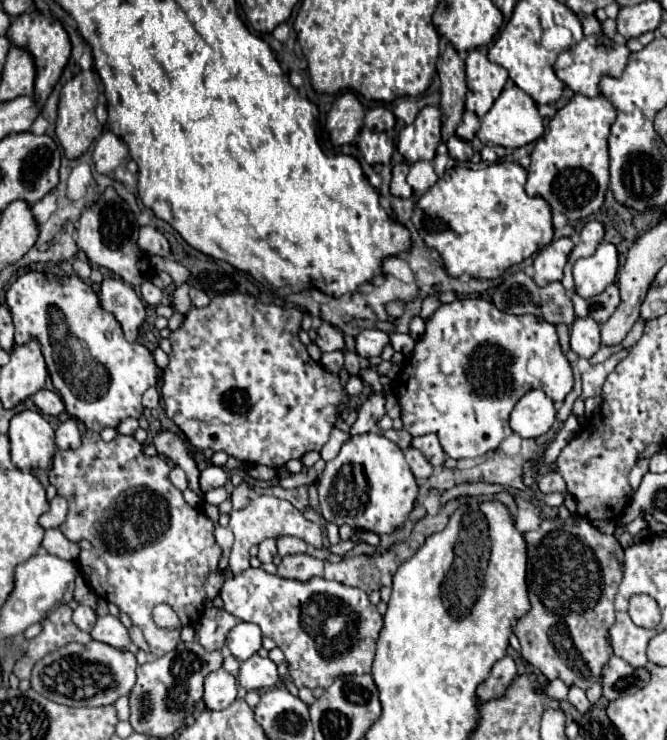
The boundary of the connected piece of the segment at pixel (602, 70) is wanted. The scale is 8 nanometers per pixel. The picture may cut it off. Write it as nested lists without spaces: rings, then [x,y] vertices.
[[[578,13],[578,19],[582,23],[584,37],[574,47],[570,47],[558,55],[558,59],[554,63],[554,71],[556,71],[558,79],[564,81],[566,87],[570,87],[574,93],[580,93],[586,97],[596,97],[600,93],[598,83],[600,83],[602,75],[620,77],[624,73],[624,67],[630,57],[630,49],[626,45],[618,45],[610,37],[606,37],[602,31],[602,23],[596,19],[596,15]]]

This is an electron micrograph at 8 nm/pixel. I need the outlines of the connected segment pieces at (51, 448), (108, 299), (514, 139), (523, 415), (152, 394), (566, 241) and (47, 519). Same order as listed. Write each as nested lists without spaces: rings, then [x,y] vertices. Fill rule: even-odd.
[[[38,411],[16,413],[8,437],[12,465],[18,469],[46,469],[56,453],[54,429]]]
[[[104,277],[104,281],[100,283],[98,299],[100,307],[112,313],[122,325],[126,341],[138,341],[146,323],[146,307],[132,285],[128,285],[120,277]]]
[[[510,87],[500,93],[500,97],[494,101],[492,109],[484,115],[477,137],[484,145],[500,145],[506,149],[516,149],[516,147],[524,147],[524,145],[540,139],[542,133],[544,133],[544,121],[538,113],[536,103],[532,101],[532,97],[526,95],[518,87]]]
[[[542,389],[528,391],[510,413],[510,427],[524,439],[544,435],[554,421],[556,421],[554,401]]]
[[[150,387],[146,393],[144,393],[144,399],[142,399],[142,405],[146,409],[154,409],[158,407],[160,401],[160,393],[156,387]]]
[[[562,237],[546,245],[536,257],[534,257],[534,281],[536,285],[544,287],[552,281],[560,281],[564,275],[564,265],[568,263],[568,255],[574,249],[574,243],[570,237]]]
[[[54,497],[50,501],[50,511],[40,517],[40,525],[44,529],[58,527],[66,519],[66,515],[68,515],[68,501],[64,497]]]

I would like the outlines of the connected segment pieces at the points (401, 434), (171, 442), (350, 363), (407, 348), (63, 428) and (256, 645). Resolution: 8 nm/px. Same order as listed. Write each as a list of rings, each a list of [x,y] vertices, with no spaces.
[[[390,429],[390,431],[384,431],[384,435],[386,435],[390,441],[394,441],[402,451],[406,451],[406,449],[410,447],[410,439],[412,439],[412,435],[410,435],[406,429],[400,429],[400,431]]]
[[[162,431],[162,433],[158,433],[158,435],[154,437],[152,443],[154,443],[156,451],[162,451],[168,459],[172,459],[176,465],[180,465],[180,467],[184,469],[184,473],[186,473],[186,477],[188,477],[188,487],[190,487],[194,493],[198,493],[200,497],[204,497],[204,493],[202,493],[200,485],[198,485],[198,475],[200,475],[200,471],[198,471],[198,467],[196,467],[196,461],[188,455],[182,439],[180,439],[176,433],[172,433],[172,431]]]
[[[346,351],[346,353],[344,353],[344,359],[346,359],[344,367],[346,367],[346,371],[348,371],[350,375],[360,375],[362,369],[368,369],[368,367],[370,367],[368,359],[360,357],[358,353],[348,353],[348,351]]]
[[[392,333],[390,335],[390,345],[394,347],[394,351],[402,353],[404,357],[410,357],[416,341],[410,335],[404,335],[404,333]]]
[[[68,419],[56,429],[56,445],[58,449],[76,449],[80,447],[80,431],[74,419]]]
[[[238,623],[226,637],[226,647],[238,661],[246,661],[262,647],[260,627],[252,623]]]

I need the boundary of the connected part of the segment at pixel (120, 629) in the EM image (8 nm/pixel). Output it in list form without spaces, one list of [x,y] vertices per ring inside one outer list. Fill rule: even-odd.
[[[106,615],[106,617],[98,617],[94,629],[90,631],[92,639],[108,643],[112,647],[132,647],[130,639],[128,639],[128,629],[120,623],[120,619]]]

